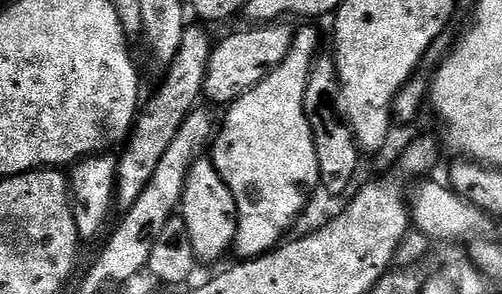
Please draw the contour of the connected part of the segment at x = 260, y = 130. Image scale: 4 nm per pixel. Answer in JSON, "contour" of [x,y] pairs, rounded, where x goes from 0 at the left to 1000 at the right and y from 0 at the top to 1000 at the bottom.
{"contour":[[[625,95],[592,102],[570,207],[458,354],[446,425],[440,439],[436,429],[420,490],[422,558],[434,575],[442,616],[450,616],[458,656],[466,656],[466,854],[478,864],[480,884],[514,881],[560,837],[564,799],[604,724],[614,663],[637,636],[633,534],[625,520],[618,412],[610,412],[606,333],[622,218],[639,173],[637,119]]]}

